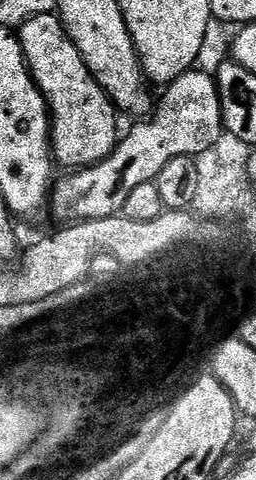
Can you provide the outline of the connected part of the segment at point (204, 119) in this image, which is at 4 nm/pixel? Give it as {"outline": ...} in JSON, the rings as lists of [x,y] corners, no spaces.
{"outline":[[[191,70],[183,73],[174,83],[164,88],[165,96],[159,99],[155,110],[148,117],[142,118],[129,132],[122,134],[117,141],[117,147],[112,154],[90,167],[74,170],[66,179],[58,178],[51,191],[51,211],[61,221],[84,221],[86,219],[102,219],[124,212],[127,197],[144,183],[152,183],[163,173],[163,165],[167,161],[175,161],[175,157],[192,155],[198,157],[220,142],[225,122],[221,113],[221,98],[217,88],[217,80],[208,70]]]}

